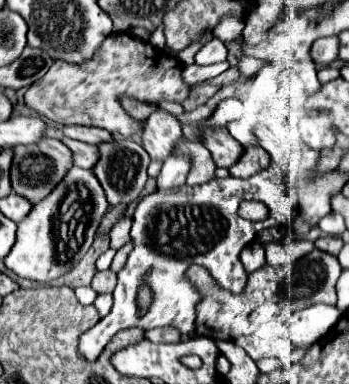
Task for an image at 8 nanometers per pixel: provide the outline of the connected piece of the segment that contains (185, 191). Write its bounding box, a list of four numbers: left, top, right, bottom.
[79,168,287,360]

